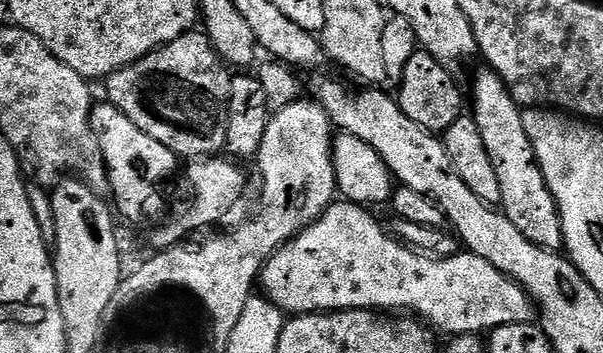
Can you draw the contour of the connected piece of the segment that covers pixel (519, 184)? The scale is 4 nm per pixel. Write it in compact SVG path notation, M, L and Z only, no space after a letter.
M484 70L478 76L475 82L475 109L473 109L473 115L477 126L482 131L482 136L486 139L487 147L494 159L502 182L501 211L504 216L509 218L509 222L513 222L513 226L517 226L517 230L521 230L521 234L525 234L525 238L529 238L529 242L533 242L542 248L548 248L550 252L559 252L565 244L563 218L559 213L559 202L555 197L555 193L551 191L546 173L539 165L534 142L531 140L530 134L527 133L523 114L524 109L520 108L519 103L512 98L506 82L497 73Z

